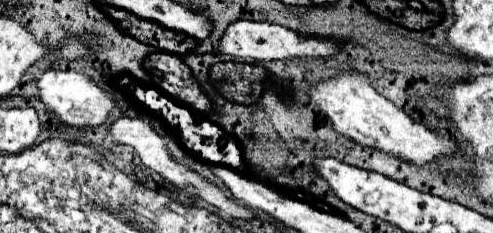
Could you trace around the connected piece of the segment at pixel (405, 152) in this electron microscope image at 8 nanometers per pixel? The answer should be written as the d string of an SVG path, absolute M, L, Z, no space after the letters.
M340 70L334 78L330 78L330 82L318 82L310 86L308 96L318 106L318 110L332 120L334 130L342 136L348 136L358 144L390 152L414 166L426 166L434 158L450 154L456 148L450 138L442 138L424 124L414 122L406 112L398 110L390 100L378 94L364 72Z

